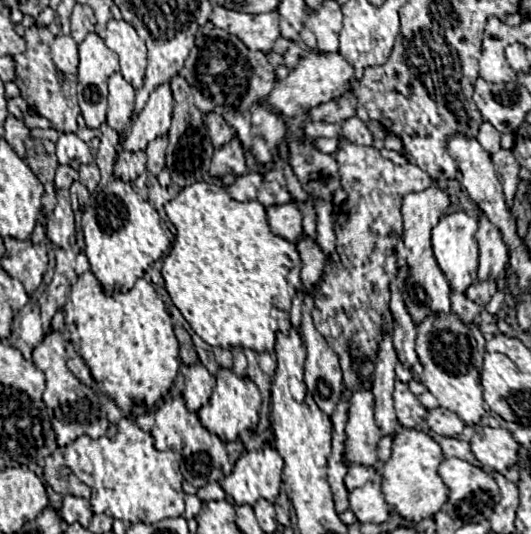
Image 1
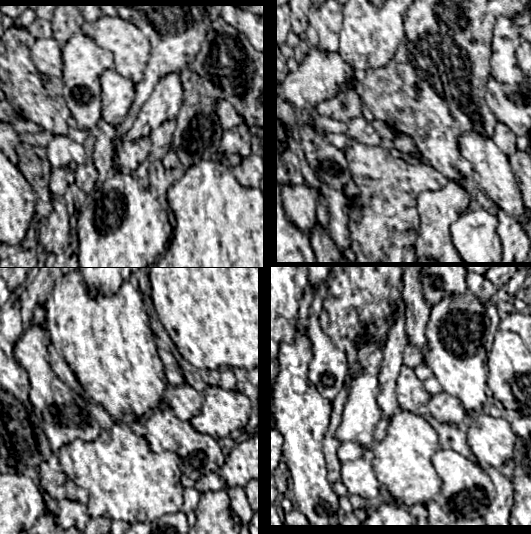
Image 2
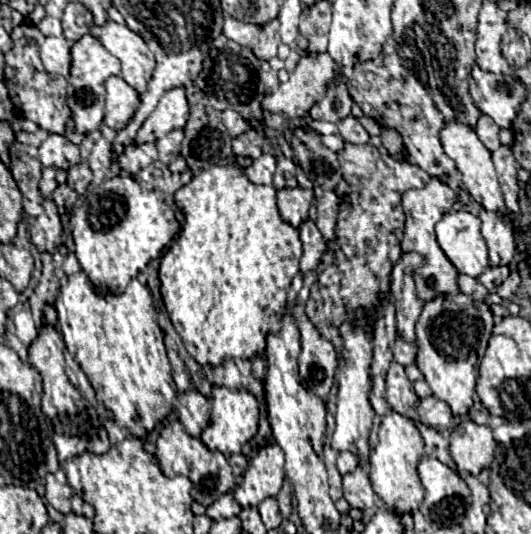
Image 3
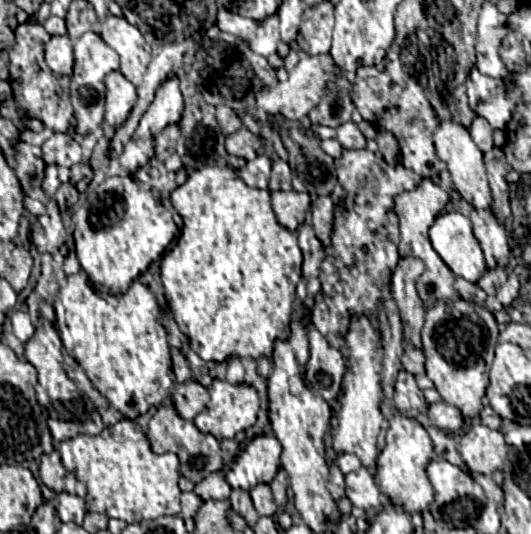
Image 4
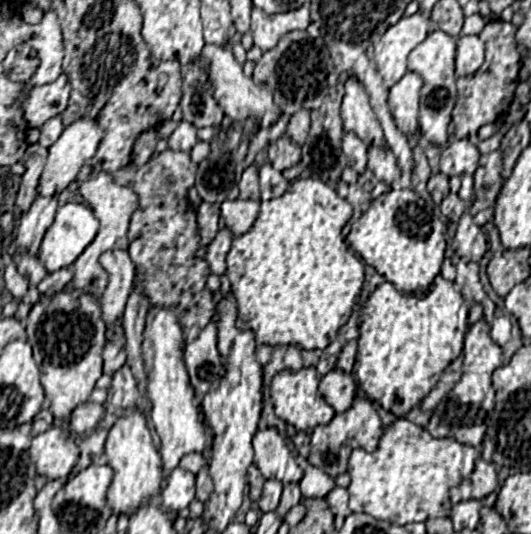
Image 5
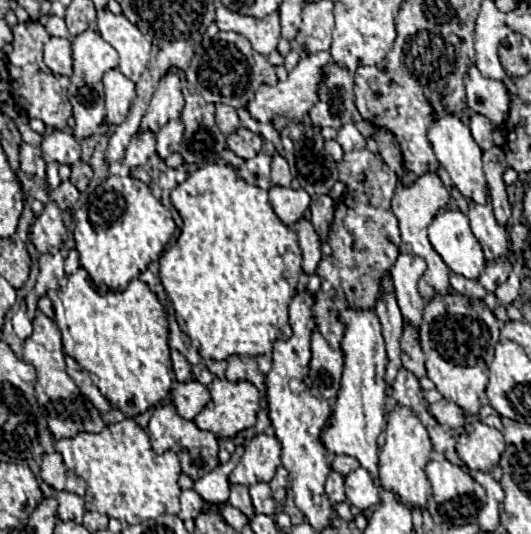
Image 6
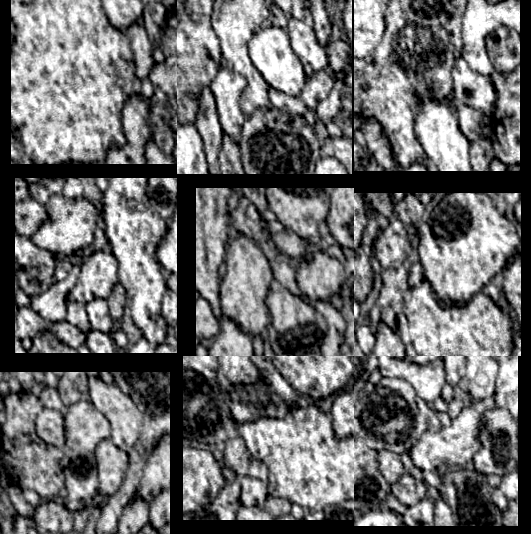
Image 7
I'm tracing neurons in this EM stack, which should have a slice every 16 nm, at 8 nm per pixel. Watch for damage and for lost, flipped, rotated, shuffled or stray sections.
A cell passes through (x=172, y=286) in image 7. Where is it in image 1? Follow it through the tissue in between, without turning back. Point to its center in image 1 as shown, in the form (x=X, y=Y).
(x=357, y=477)

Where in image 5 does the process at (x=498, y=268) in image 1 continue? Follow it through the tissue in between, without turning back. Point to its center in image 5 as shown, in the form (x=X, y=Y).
(x=32, y=225)

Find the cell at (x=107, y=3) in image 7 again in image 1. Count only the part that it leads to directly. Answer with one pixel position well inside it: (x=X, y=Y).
(x=285, y=217)

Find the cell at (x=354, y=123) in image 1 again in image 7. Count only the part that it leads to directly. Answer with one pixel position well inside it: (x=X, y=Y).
(x=513, y=487)

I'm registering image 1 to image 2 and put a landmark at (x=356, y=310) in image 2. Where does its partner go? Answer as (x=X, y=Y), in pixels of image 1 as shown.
(x=345, y=312)

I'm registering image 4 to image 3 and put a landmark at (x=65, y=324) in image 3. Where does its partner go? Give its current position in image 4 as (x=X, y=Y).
(x=63, y=324)

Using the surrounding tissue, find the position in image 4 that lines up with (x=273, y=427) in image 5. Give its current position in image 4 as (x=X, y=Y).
(x=257, y=434)

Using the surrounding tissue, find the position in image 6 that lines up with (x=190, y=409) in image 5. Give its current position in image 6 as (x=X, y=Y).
(x=343, y=413)

